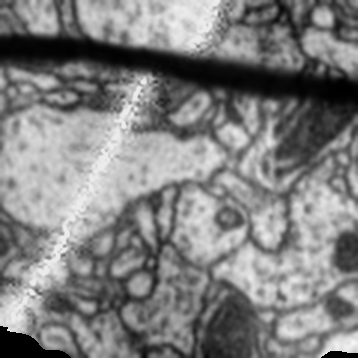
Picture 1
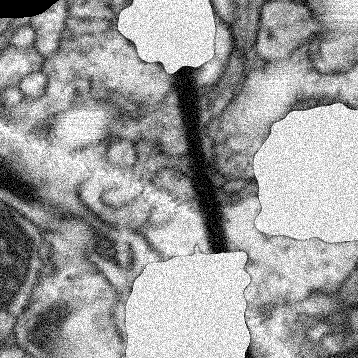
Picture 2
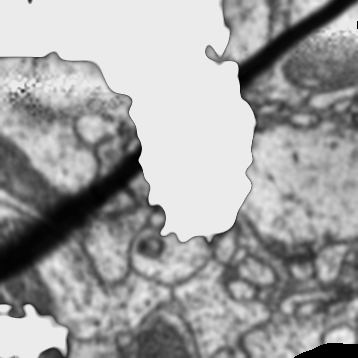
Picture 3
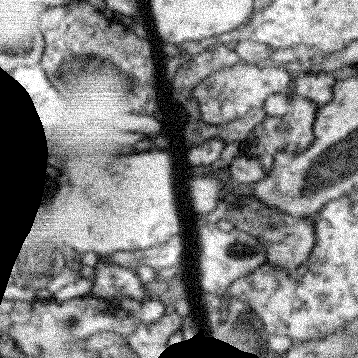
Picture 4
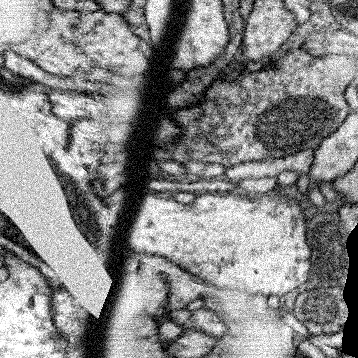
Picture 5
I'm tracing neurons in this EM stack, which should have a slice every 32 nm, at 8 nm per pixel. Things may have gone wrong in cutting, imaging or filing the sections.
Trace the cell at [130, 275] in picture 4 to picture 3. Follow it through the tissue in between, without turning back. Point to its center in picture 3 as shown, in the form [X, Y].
[328, 264]

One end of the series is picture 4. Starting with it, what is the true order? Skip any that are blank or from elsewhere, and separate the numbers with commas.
4, 5, 1, 3, 2

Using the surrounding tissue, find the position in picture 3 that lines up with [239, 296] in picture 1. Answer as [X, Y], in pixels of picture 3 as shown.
[147, 317]

